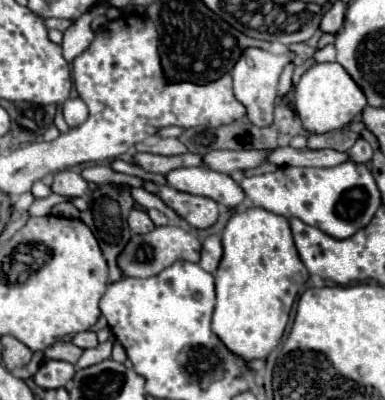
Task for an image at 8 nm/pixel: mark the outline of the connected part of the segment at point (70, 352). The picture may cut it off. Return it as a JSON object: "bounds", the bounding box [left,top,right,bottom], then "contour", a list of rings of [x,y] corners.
{"bounds":[44,341,82,365],"contour":[[[58,341],[58,343],[54,343],[52,347],[48,347],[48,349],[44,351],[44,355],[46,355],[46,359],[62,359],[62,361],[68,361],[68,363],[76,365],[76,361],[78,361],[80,355],[82,355],[82,349],[76,347],[74,343]]]}

